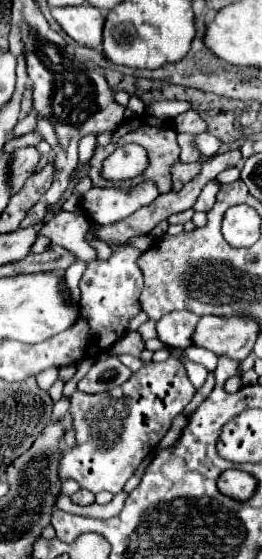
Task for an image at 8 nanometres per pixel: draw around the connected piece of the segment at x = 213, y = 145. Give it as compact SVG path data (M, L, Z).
M201 133L201 135L195 137L195 145L199 147L199 151L201 151L203 155L213 157L213 155L219 151L221 141L219 141L215 135L211 135L211 133Z

